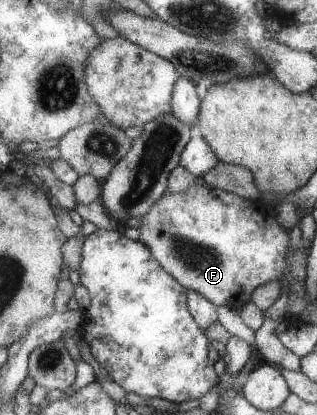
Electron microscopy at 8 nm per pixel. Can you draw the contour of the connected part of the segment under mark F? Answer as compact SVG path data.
M202 177L186 192L177 194L168 189L141 220L139 232L139 241L149 246L153 257L181 285L200 293L219 308L229 306L241 310L252 301L254 291L259 286L281 280L288 268L290 229L278 220L275 205L262 200L246 200L222 189L209 187Z

